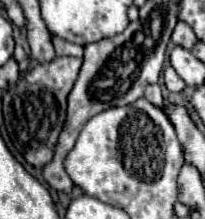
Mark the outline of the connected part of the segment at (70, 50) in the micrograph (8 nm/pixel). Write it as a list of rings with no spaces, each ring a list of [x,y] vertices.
[[[52,36],[52,42],[54,42],[56,56],[76,56],[76,58],[82,58],[82,46],[66,42],[66,40],[58,38],[58,36]]]

